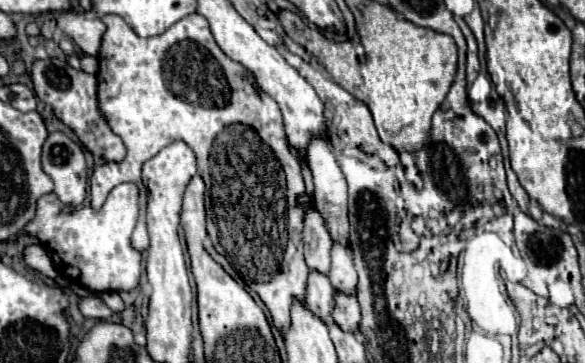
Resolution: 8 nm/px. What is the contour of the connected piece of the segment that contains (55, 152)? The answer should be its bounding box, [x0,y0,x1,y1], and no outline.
[42,133,88,207]

